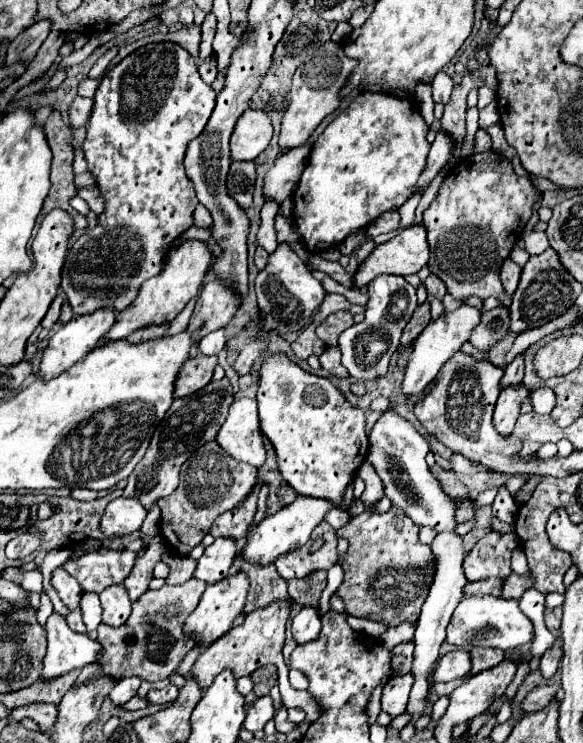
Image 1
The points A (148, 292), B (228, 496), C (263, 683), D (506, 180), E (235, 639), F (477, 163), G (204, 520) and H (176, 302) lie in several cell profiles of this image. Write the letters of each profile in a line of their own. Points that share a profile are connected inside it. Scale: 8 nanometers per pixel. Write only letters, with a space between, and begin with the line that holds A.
A H
B G
C
D F
E

